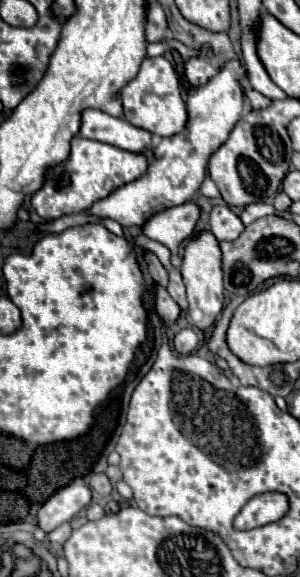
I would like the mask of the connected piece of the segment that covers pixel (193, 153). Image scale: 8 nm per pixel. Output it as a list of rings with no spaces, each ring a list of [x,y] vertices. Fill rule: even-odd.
[[[231,60],[223,66],[223,70],[209,80],[209,84],[195,88],[187,98],[187,124],[185,130],[163,138],[155,150],[153,160],[149,162],[149,170],[145,176],[123,184],[115,192],[111,192],[107,198],[95,202],[87,214],[97,218],[111,218],[119,222],[121,226],[137,226],[141,228],[151,216],[163,212],[165,208],[177,206],[187,202],[195,192],[199,192],[199,186],[205,178],[205,170],[209,164],[209,158],[215,154],[217,148],[229,138],[229,132],[233,130],[235,122],[241,118],[245,108],[243,98],[243,76],[245,68],[239,60]]]

